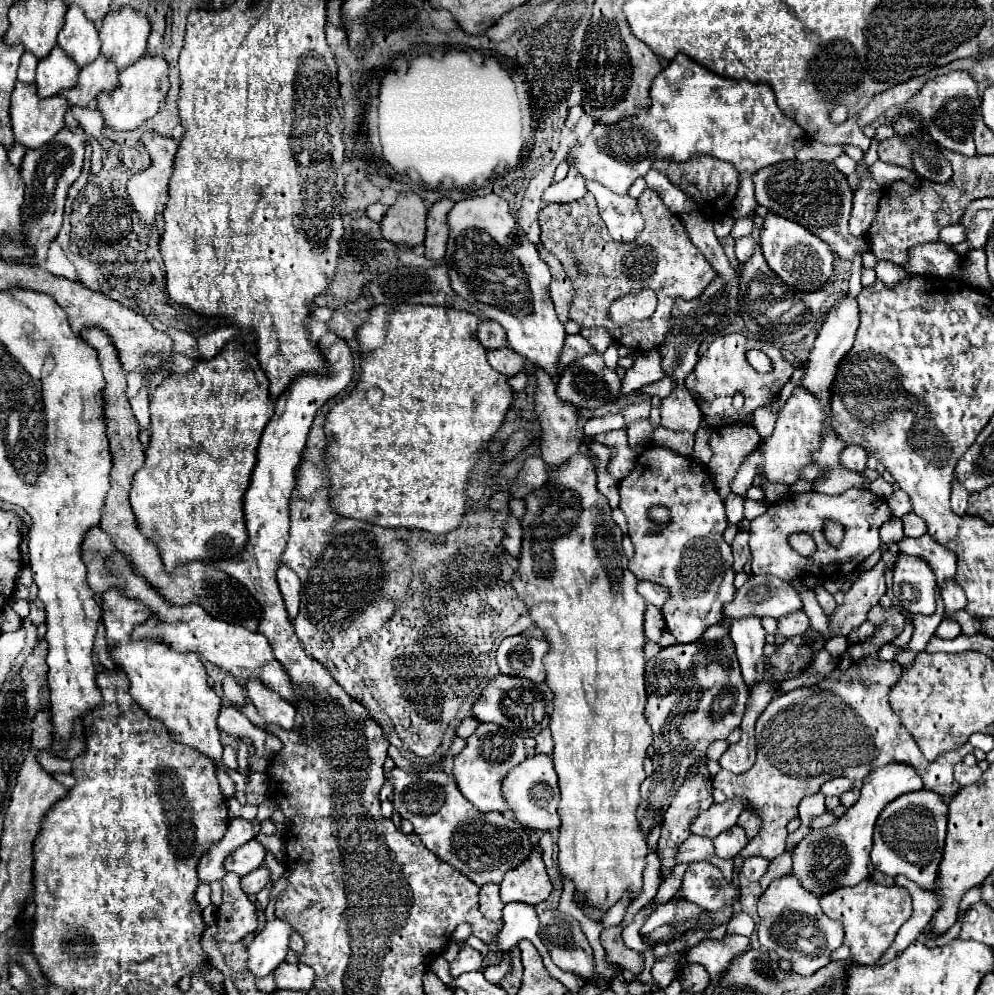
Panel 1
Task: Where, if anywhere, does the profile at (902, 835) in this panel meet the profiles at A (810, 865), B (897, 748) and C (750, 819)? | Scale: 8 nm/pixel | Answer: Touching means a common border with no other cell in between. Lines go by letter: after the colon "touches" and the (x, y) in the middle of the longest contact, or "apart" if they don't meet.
A: touches (880, 813)
B: touches (932, 791)
C: apart

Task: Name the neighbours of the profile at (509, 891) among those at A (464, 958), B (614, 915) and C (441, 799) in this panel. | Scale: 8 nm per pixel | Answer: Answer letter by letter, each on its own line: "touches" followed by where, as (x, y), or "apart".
A: apart
B: apart
C: touches (517, 865)

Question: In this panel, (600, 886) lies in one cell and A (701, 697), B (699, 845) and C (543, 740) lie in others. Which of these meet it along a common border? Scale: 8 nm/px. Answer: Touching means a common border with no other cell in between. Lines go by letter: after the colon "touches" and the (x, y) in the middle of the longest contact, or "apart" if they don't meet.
A: touches (645, 703)
B: apart
C: touches (552, 739)

